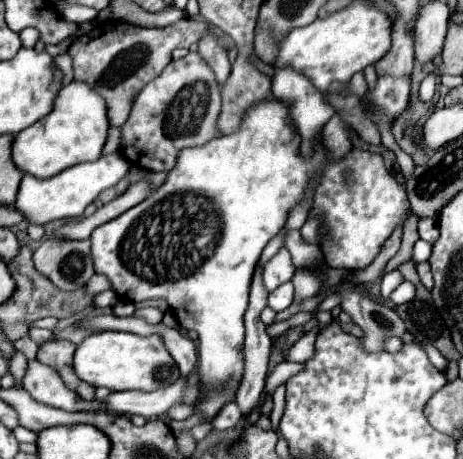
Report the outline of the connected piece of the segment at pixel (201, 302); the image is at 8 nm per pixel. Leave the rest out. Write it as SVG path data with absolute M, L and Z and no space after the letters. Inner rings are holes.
M271 98L271 102L263 102L263 106L251 106L251 110L247 110L247 118L243 118L243 130L237 130L235 134L229 134L229 136L221 136L221 138L215 138L211 142L207 142L205 146L201 148L185 148L179 152L177 156L177 164L175 168L167 174L167 180L155 190L155 194L151 194L151 198L143 200L139 206L123 212L119 218L113 218L111 222L99 226L93 230L91 234L91 258L93 258L93 264L95 264L95 272L97 274L103 274L109 278L113 290L121 296L121 298L127 298L127 300L153 300L153 298L163 298L169 302L169 308L175 310L175 316L177 316L177 322L187 328L187 330L195 330L199 334L199 376L201 376L201 384L205 386L205 398L199 402L199 412L211 420L217 412L219 412L219 406L223 406L223 402L227 400L233 400L235 398L235 388L239 384L239 378L243 376L243 342L245 342L245 326L243 326L243 314L247 310L247 300L249 300L249 286L251 286L251 276L253 276L253 270L255 270L255 264L259 262L259 256L265 248L265 244L285 226L287 222L287 216L289 216L289 210L295 206L295 202L299 202L303 198L303 192L307 188L307 182L309 178L315 174L315 170L323 164L325 160L325 154L323 154L323 146L321 146L321 138L317 140L315 144L315 154L307 160L299 158L297 154L297 148L299 148L299 134L295 132L291 120L289 120L289 114L287 114L287 106L283 106L283 102L275 102ZM195 200L201 200L205 202L201 208ZM207 200L211 200L211 212L207 212L205 204ZM211 216L217 216L217 230L211 230L209 226L209 220ZM199 230L203 230L203 238L199 238Z

